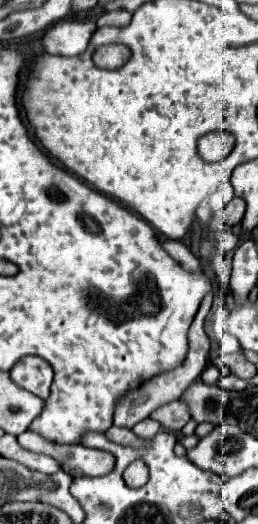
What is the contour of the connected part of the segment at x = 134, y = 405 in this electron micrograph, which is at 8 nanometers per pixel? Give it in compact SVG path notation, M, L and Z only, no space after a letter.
M208 294L208 298L202 300L198 312L196 312L196 318L188 330L188 352L186 352L186 358L180 366L176 366L174 370L168 370L168 372L162 372L158 374L156 378L140 384L140 388L136 390L130 390L128 394L120 396L118 402L116 402L116 410L114 410L114 426L124 426L124 428L132 428L134 424L138 424L140 420L148 418L148 414L152 410L156 410L158 406L162 406L164 402L170 402L170 400L176 400L182 396L182 392L202 374L204 366L206 366L206 358L208 358L208 352L210 352L210 338L206 336L204 332L204 318L206 314L210 312L212 308L212 294Z

